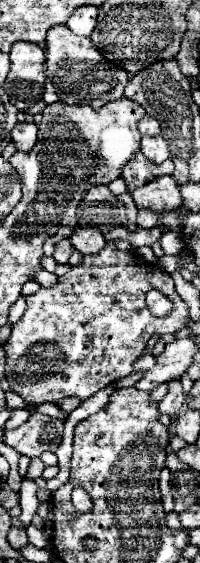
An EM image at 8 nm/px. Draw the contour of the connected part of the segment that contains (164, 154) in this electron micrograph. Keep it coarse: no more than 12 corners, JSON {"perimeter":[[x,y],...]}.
{"perimeter":[[162,136],[142,138],[144,156],[152,164],[170,158],[168,144]]}

